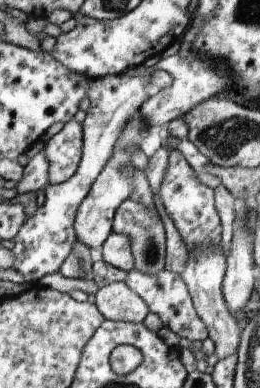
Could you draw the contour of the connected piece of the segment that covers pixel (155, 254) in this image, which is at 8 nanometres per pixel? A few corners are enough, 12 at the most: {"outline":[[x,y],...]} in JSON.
{"outline":[[127,199],[112,232],[132,244],[134,270],[164,270],[163,222],[143,204]]}

